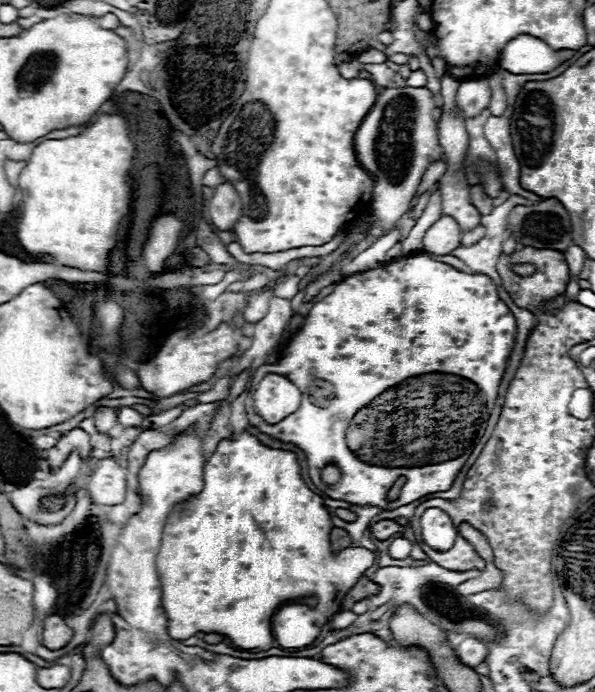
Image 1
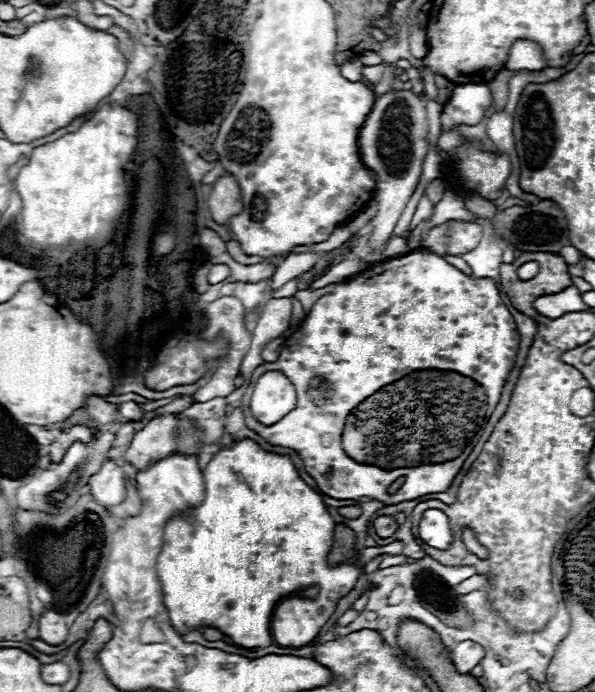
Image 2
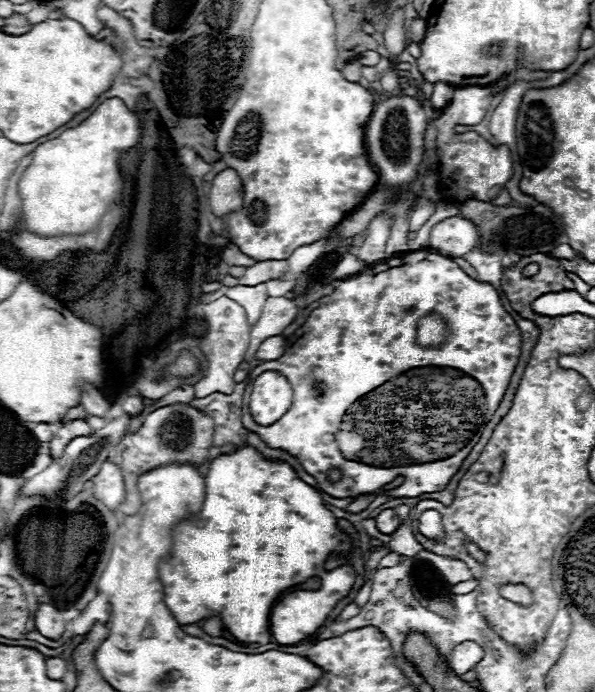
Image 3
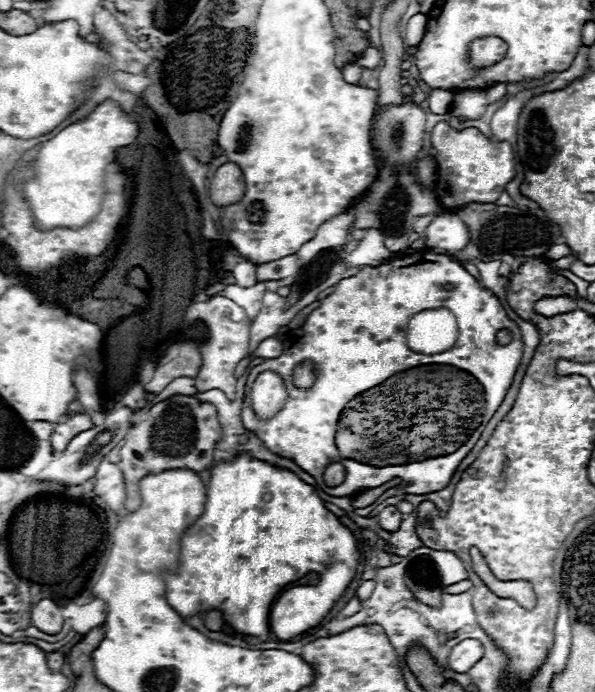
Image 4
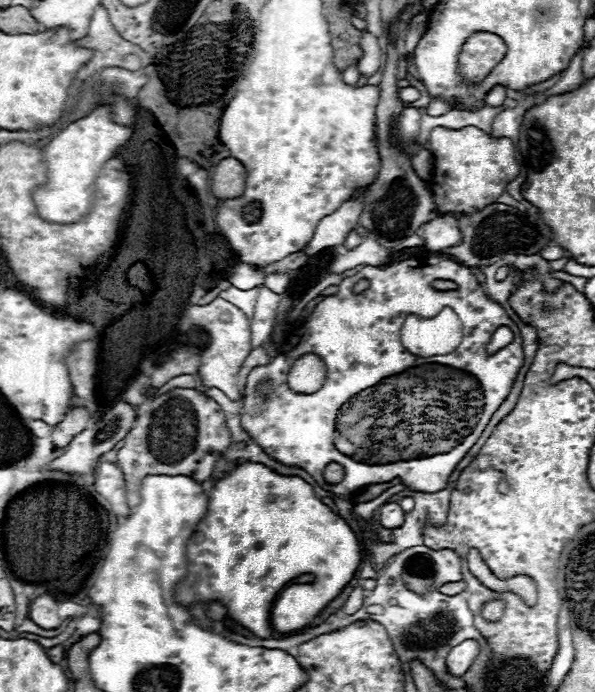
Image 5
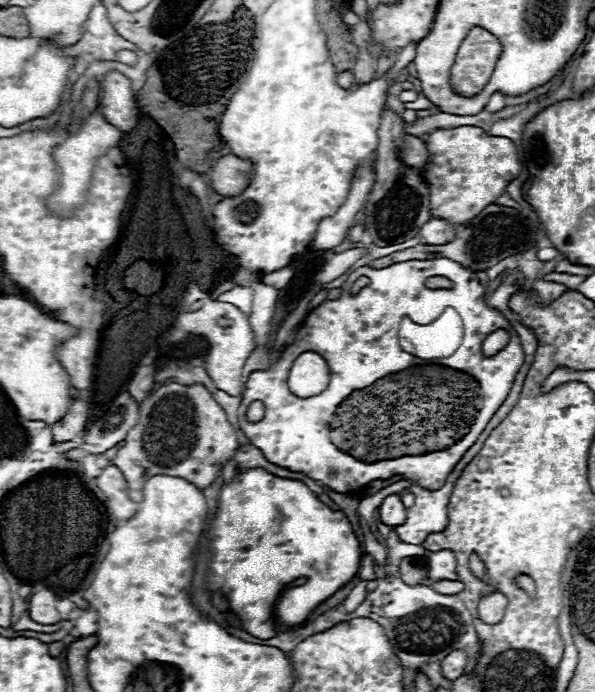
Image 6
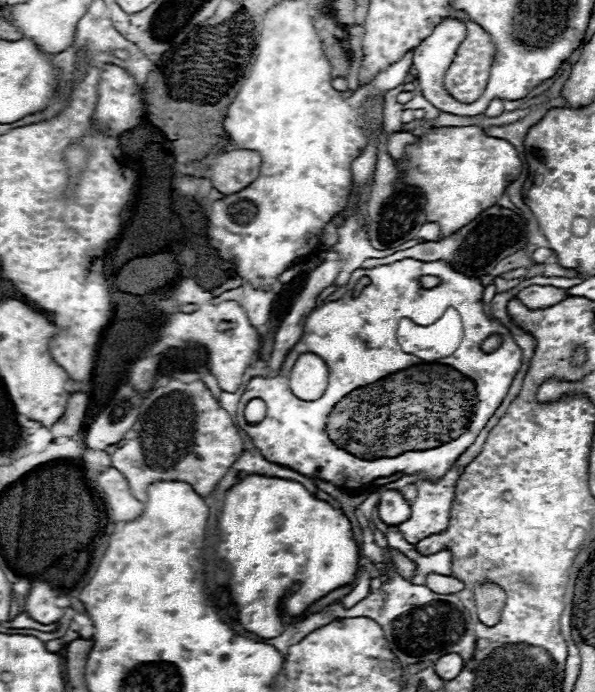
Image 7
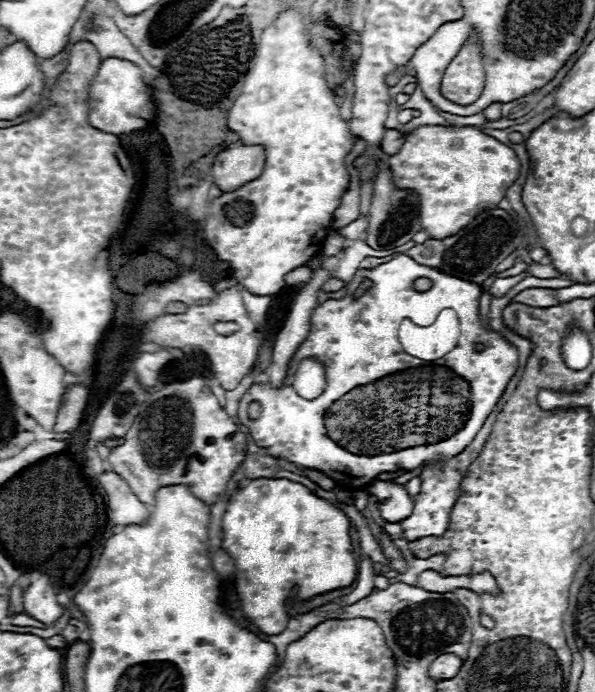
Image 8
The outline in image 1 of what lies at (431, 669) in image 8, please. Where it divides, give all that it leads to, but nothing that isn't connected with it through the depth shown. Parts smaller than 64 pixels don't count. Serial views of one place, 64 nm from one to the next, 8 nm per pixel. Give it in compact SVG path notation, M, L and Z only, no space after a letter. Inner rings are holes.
M466 638L456 648L456 656L462 662L462 666L470 666L470 668L474 668L480 662L484 662L486 654L488 654L488 648L480 640L476 640L476 638Z

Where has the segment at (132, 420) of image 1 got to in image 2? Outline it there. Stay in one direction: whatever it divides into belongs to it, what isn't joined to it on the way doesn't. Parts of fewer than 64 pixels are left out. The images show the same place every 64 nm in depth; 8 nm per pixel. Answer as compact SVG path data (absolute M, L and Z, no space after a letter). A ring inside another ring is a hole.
M136 402L120 404L120 412L122 412L124 422L132 422L132 420L140 420L142 418L142 410L140 410L140 406Z

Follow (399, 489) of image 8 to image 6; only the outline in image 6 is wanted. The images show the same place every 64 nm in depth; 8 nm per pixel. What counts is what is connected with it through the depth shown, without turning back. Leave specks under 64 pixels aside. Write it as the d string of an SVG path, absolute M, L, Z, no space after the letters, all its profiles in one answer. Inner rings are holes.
M390 494L382 504L380 504L380 520L388 526L400 526L406 522L406 506L402 504L398 494Z

